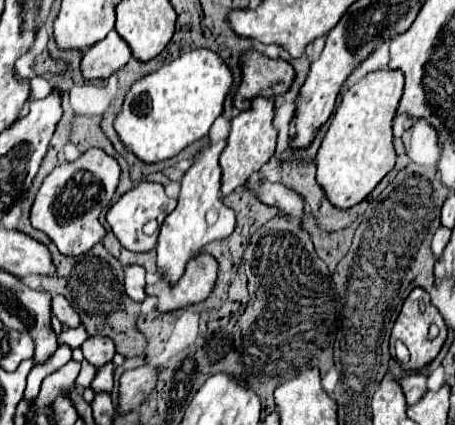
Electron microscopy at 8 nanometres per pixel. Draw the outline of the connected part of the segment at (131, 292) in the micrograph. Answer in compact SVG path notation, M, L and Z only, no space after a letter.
M130 265L126 267L124 277L124 291L134 301L146 299L146 269L142 265Z

